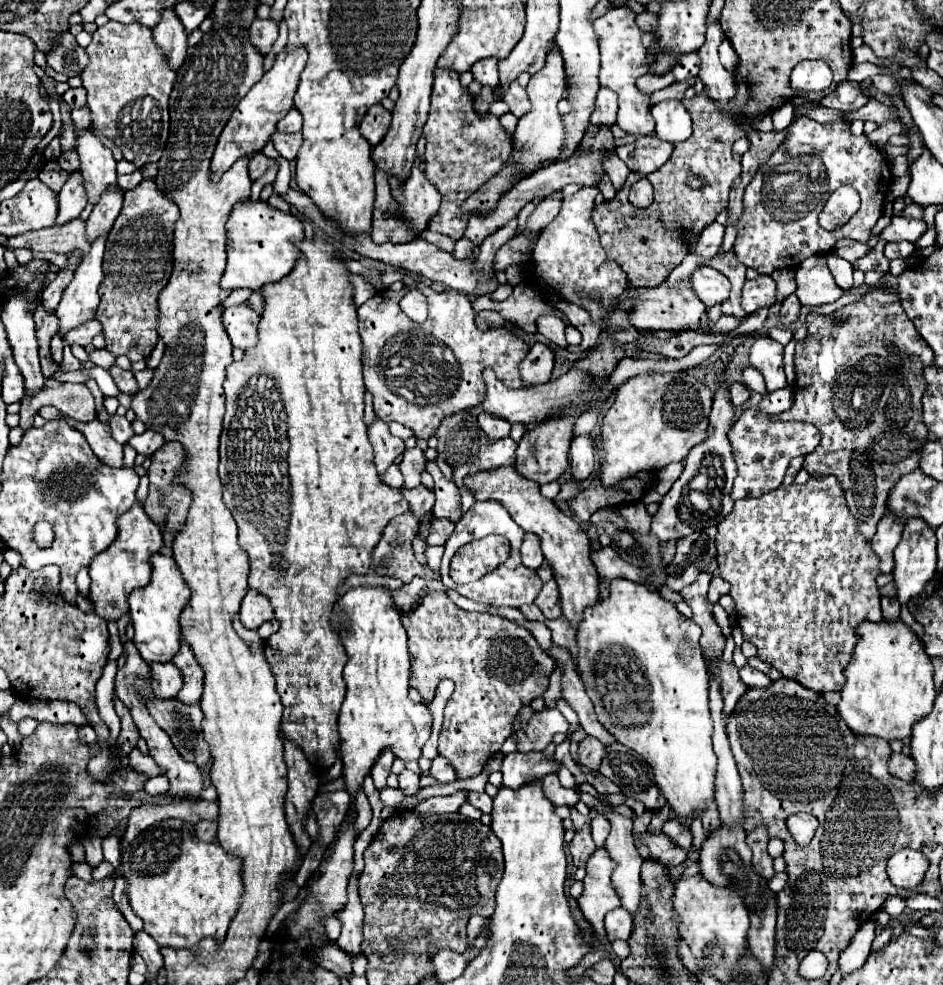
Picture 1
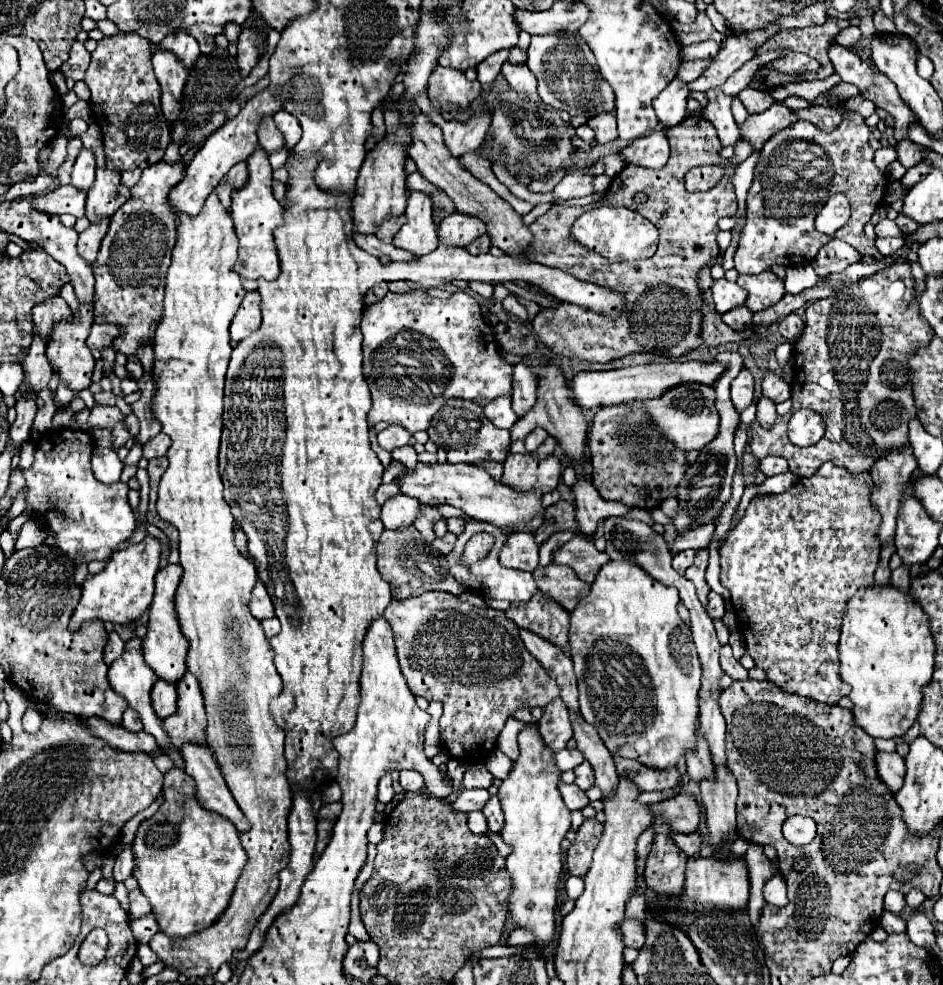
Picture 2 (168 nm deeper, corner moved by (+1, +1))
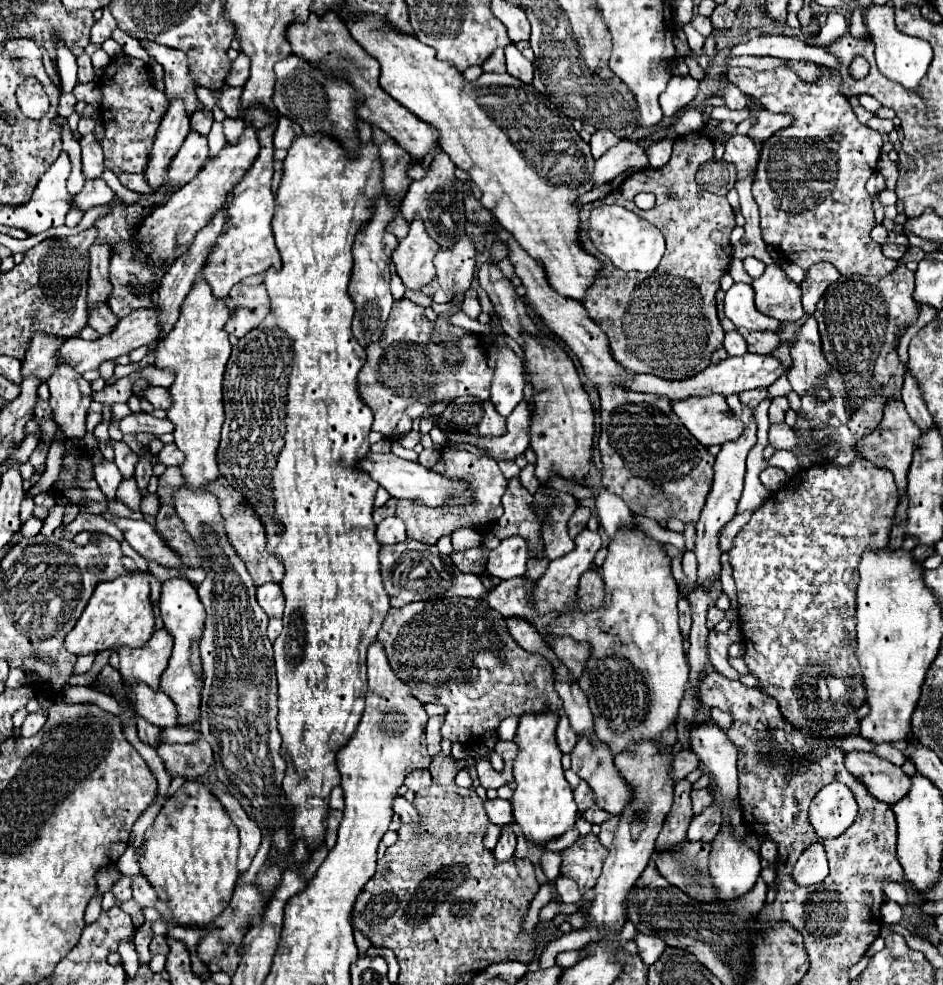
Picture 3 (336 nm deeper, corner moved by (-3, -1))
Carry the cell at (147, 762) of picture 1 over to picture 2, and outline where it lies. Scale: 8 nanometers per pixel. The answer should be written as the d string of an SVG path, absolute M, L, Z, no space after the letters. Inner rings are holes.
M171 768L169 772L165 772L163 796L163 806L149 820L141 822L133 840L133 878L151 904L159 932L165 932L169 938L187 938L209 928L225 912L235 884L245 870L247 852L241 846L239 832L229 820L217 816L215 812L205 812L201 806L197 806L197 800L193 796L193 780L185 776L183 769Z

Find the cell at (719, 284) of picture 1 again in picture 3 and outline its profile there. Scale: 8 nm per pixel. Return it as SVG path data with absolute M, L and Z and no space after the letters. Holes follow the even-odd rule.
M733 284L725 294L725 316L737 328L749 328L749 330L761 330L761 332L771 330L779 334L781 322L755 310L753 298L755 294L749 284Z

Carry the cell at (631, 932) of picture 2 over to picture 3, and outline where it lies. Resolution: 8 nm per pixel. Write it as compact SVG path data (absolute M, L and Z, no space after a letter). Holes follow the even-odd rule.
M637 934L635 936L635 944L637 944L637 950L639 950L637 952L639 958L647 966L655 964L661 958L661 954L665 952L665 948L667 948L667 944L661 938L657 938L657 936L645 936L645 934Z

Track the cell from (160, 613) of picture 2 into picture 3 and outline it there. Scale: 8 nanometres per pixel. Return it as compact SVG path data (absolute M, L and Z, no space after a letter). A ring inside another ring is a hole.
M173 578L163 582L161 598L159 598L159 610L165 628L175 638L173 654L169 658L169 666L161 676L161 692L165 692L173 704L177 706L177 724L189 726L199 720L199 706L201 706L201 658L199 658L199 640L205 628L205 608L201 606L201 600L197 596L195 586L191 586L187 580Z

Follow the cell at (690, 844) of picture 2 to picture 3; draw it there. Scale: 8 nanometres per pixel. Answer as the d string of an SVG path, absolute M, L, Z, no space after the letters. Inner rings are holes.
M715 802L711 806L707 806L701 814L695 814L689 830L687 830L687 838L691 842L701 840L701 842L711 842L715 838L715 834L719 832L723 824L723 808Z

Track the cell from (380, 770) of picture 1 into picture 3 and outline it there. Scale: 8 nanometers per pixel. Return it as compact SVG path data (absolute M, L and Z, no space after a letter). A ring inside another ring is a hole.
M397 796L393 804L395 804L393 810L395 810L395 814L401 816L401 822L407 822L407 824L415 824L415 826L419 826L419 812L415 810L413 804L409 804L403 796Z

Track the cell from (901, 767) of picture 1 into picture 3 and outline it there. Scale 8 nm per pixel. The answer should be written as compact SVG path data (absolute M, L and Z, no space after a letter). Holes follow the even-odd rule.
M847 752L845 768L881 802L893 806L911 788L911 778L889 760L875 756L873 752Z

